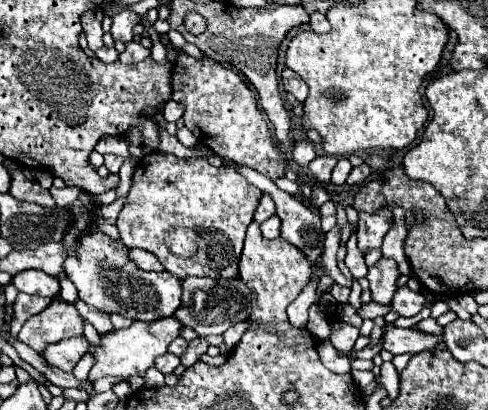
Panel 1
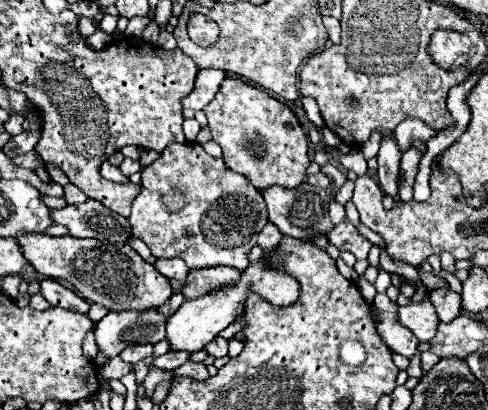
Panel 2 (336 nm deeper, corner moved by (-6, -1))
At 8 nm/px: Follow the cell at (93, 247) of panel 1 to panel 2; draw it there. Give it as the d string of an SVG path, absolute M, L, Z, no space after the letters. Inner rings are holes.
M20 232L16 242L38 274L70 282L90 304L96 302L108 310L160 308L172 296L170 282L128 244L104 244L104 240L82 240L74 236L54 238L42 232Z

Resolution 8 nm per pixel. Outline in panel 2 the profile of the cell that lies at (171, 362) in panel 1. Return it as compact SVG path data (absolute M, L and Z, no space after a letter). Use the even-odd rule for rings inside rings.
M168 350L166 354L162 354L154 360L154 366L160 370L176 370L178 366L182 366L188 360L188 356L190 356L190 352L184 352L184 350Z

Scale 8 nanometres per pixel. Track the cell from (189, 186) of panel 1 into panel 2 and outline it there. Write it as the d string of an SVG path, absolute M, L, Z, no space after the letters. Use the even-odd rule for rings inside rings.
M184 142L184 144L170 144L170 146L160 154L160 158L158 158L154 164L150 164L150 166L146 166L146 168L142 170L142 192L140 192L138 198L134 200L134 204L132 204L132 214L130 214L128 220L130 220L130 224L132 224L134 236L140 238L140 240L144 240L146 246L152 250L152 254L154 254L156 258L174 258L174 256L178 256L178 258L182 258L182 260L188 264L188 268L206 268L206 266L224 264L224 266L234 266L234 268L238 268L238 270L244 270L244 268L250 264L246 254L256 246L256 240L258 240L260 230L268 224L268 216L266 216L266 214L268 214L268 212L266 212L266 204L264 204L264 198L262 198L260 190L256 190L256 188L254 188L244 176L240 176L238 172L228 170L222 158L214 158L214 156L206 154L204 148L202 148L198 142Z

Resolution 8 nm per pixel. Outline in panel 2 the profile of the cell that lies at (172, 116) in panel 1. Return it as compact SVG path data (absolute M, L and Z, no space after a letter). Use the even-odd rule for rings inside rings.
M214 68L200 70L196 76L196 86L182 100L182 106L192 108L192 110L202 110L216 96L216 92L218 92L218 88L226 76L228 74L224 70L214 70Z

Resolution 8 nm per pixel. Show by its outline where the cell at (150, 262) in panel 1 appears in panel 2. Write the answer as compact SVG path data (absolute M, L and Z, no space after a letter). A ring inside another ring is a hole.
M158 258L154 266L156 266L156 270L158 270L162 276L166 276L168 280L180 280L180 282L186 280L188 270L190 270L190 268L184 264L184 260L180 260L180 258Z

